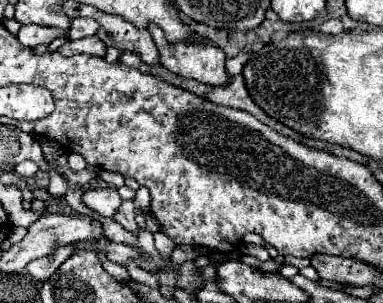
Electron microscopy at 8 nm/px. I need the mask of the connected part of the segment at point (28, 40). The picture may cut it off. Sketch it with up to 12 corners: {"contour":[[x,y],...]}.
{"contour":[[38,24],[22,26],[18,40],[22,46],[34,48],[50,44],[64,30]]}

